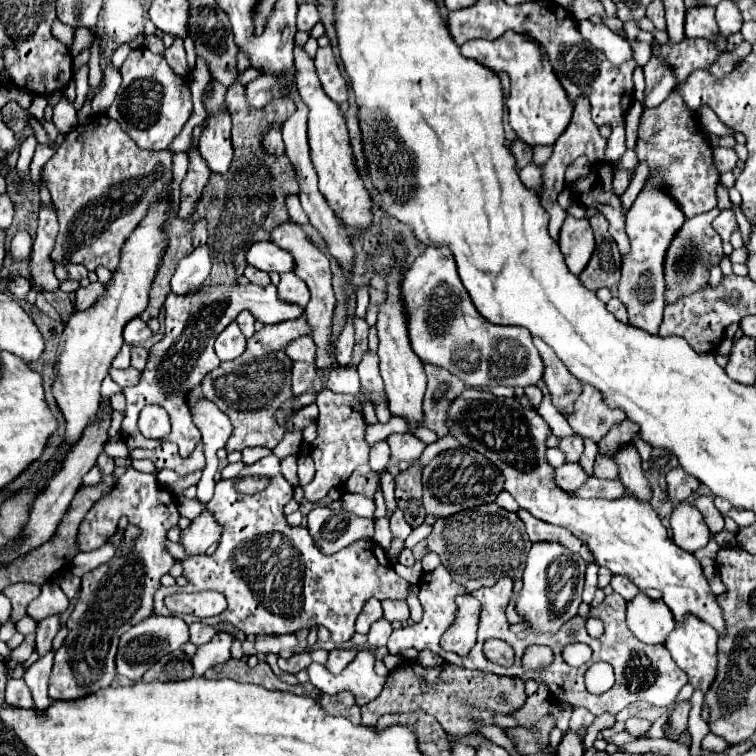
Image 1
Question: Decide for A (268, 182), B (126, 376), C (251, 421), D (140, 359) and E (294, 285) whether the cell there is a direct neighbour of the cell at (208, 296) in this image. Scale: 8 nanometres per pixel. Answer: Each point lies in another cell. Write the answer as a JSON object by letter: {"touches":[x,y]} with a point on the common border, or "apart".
{"A":{"touches":[221,284]},"B":{"touches":[135,384]},"C":{"touches":[285,320]},"D":{"touches":[146,362]},"E":{"touches":[287,301]}}

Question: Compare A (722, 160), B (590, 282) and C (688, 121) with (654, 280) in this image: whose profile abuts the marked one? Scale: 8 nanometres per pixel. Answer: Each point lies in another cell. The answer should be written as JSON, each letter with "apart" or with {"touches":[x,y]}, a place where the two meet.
{"A":"apart","B":{"touches":[620,269]},"C":{"touches":[671,199]}}

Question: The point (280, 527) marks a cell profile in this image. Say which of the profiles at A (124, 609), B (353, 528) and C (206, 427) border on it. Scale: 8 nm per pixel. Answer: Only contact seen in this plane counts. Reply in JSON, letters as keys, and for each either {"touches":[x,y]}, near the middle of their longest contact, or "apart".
{"A":{"touches":[153,599]},"B":{"touches":[336,551]},"C":{"touches":[211,496]}}

